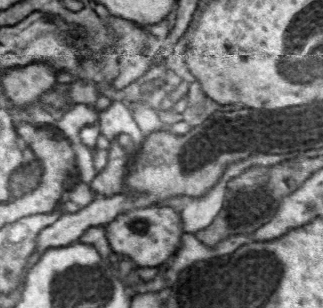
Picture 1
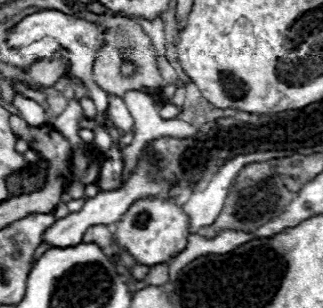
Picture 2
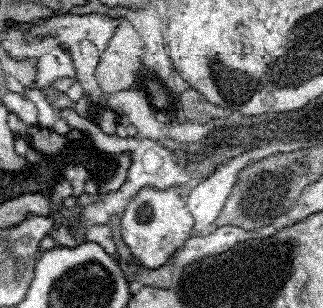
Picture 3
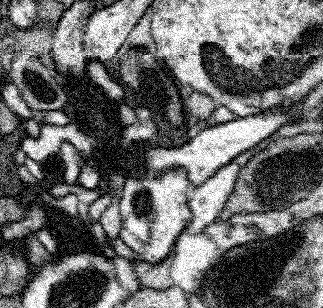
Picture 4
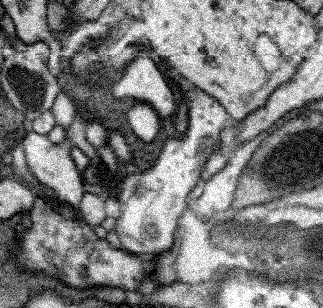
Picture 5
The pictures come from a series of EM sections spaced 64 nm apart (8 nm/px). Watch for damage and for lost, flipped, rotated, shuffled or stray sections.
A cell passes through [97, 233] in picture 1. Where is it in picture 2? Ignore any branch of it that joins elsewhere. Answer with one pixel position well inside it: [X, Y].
[101, 235]

